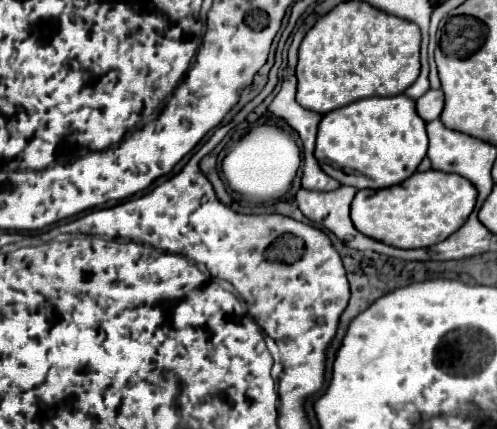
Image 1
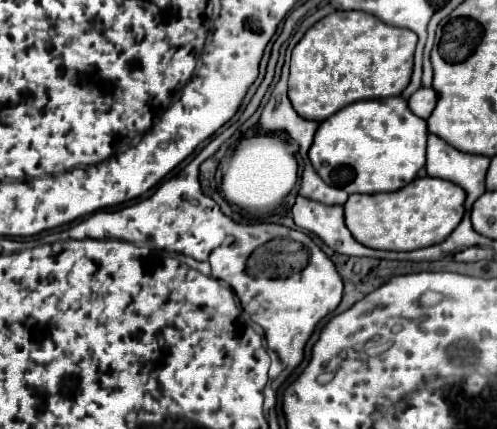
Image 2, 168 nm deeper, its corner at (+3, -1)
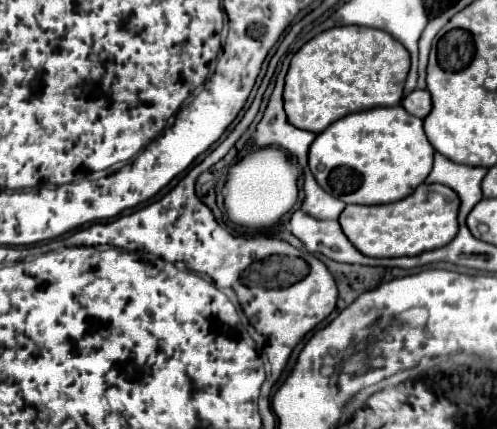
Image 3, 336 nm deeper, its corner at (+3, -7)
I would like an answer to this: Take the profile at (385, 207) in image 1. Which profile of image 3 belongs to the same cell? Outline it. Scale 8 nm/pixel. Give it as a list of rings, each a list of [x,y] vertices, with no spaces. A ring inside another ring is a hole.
[[[423,183],[409,197],[385,205],[347,205],[339,217],[347,239],[367,257],[405,257],[443,247],[457,235],[459,195],[445,185]]]

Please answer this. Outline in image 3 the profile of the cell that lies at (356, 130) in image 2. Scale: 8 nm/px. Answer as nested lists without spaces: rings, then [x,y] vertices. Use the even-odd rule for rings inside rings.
[[[401,105],[395,107],[375,107],[369,111],[349,113],[341,121],[331,123],[323,133],[319,133],[309,149],[309,169],[317,183],[333,197],[343,203],[359,203],[359,205],[377,205],[377,203],[393,203],[419,187],[433,167],[433,147],[425,137],[423,121],[409,115]]]

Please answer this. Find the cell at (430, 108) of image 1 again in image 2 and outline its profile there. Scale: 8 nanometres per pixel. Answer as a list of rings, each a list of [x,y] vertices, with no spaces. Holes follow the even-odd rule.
[[[419,87],[411,97],[409,97],[409,109],[413,113],[417,113],[417,117],[427,119],[431,115],[431,111],[437,105],[437,93],[429,87]]]

